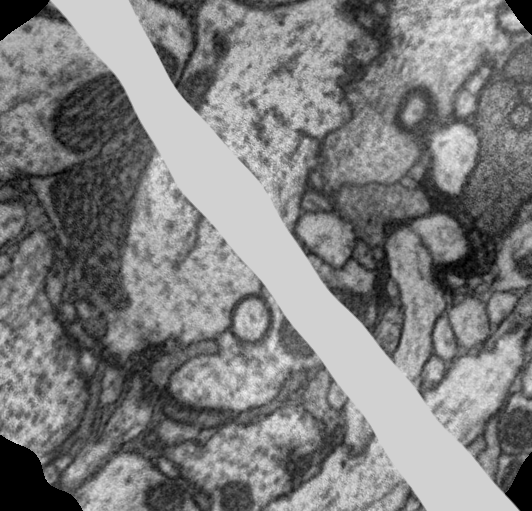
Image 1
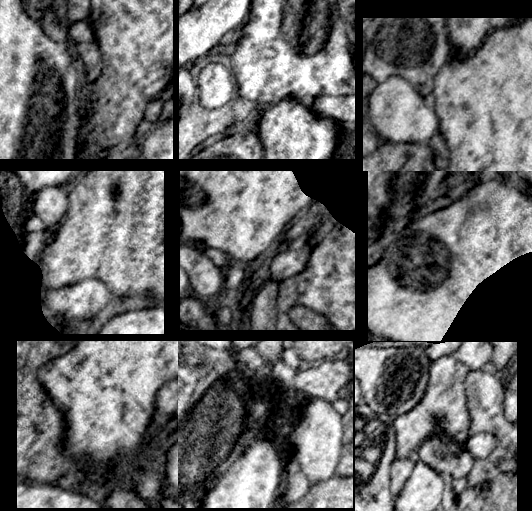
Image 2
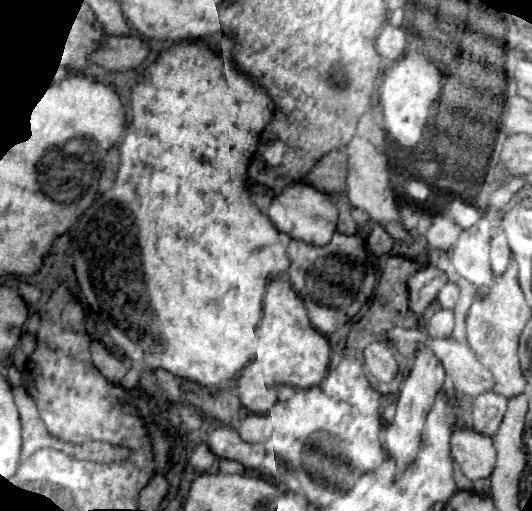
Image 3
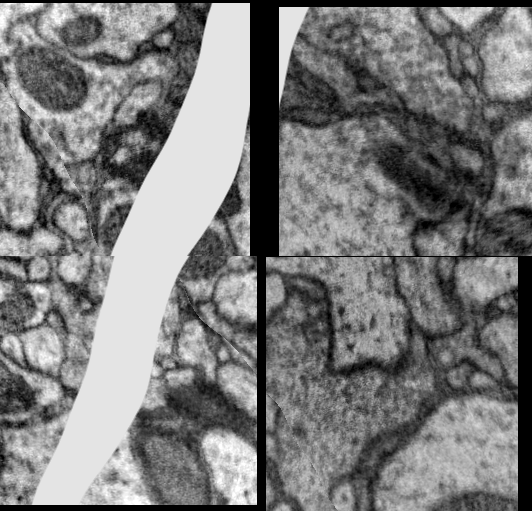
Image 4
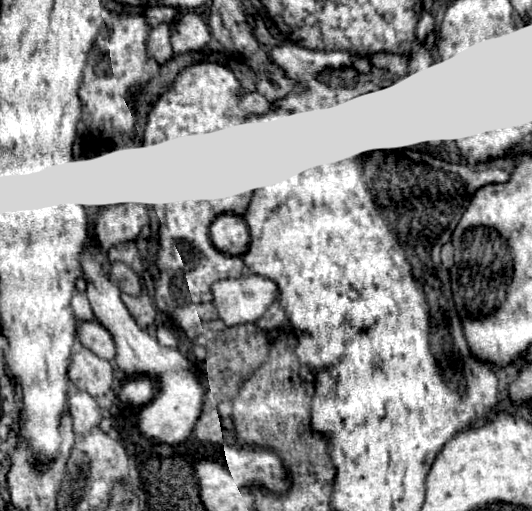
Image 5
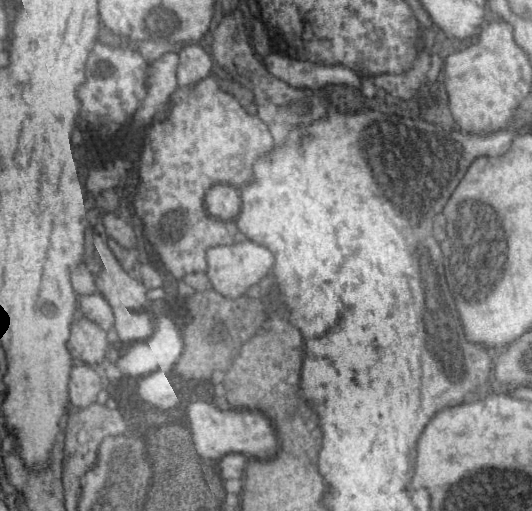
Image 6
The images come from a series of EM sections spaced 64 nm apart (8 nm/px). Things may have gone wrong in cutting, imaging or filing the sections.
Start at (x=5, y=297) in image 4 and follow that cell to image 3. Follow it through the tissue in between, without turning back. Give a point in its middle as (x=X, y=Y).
(x=447, y=296)

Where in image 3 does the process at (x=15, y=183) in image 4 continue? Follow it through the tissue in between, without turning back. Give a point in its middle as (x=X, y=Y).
(x=422, y=385)

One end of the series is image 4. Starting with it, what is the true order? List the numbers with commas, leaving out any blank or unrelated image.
4, 2, 3, 1, 5, 6

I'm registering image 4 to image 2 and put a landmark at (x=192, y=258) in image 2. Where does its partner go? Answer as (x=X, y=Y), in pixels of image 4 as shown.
(x=142, y=63)

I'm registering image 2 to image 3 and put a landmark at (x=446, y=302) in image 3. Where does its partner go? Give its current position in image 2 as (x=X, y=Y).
(x=468, y=463)

